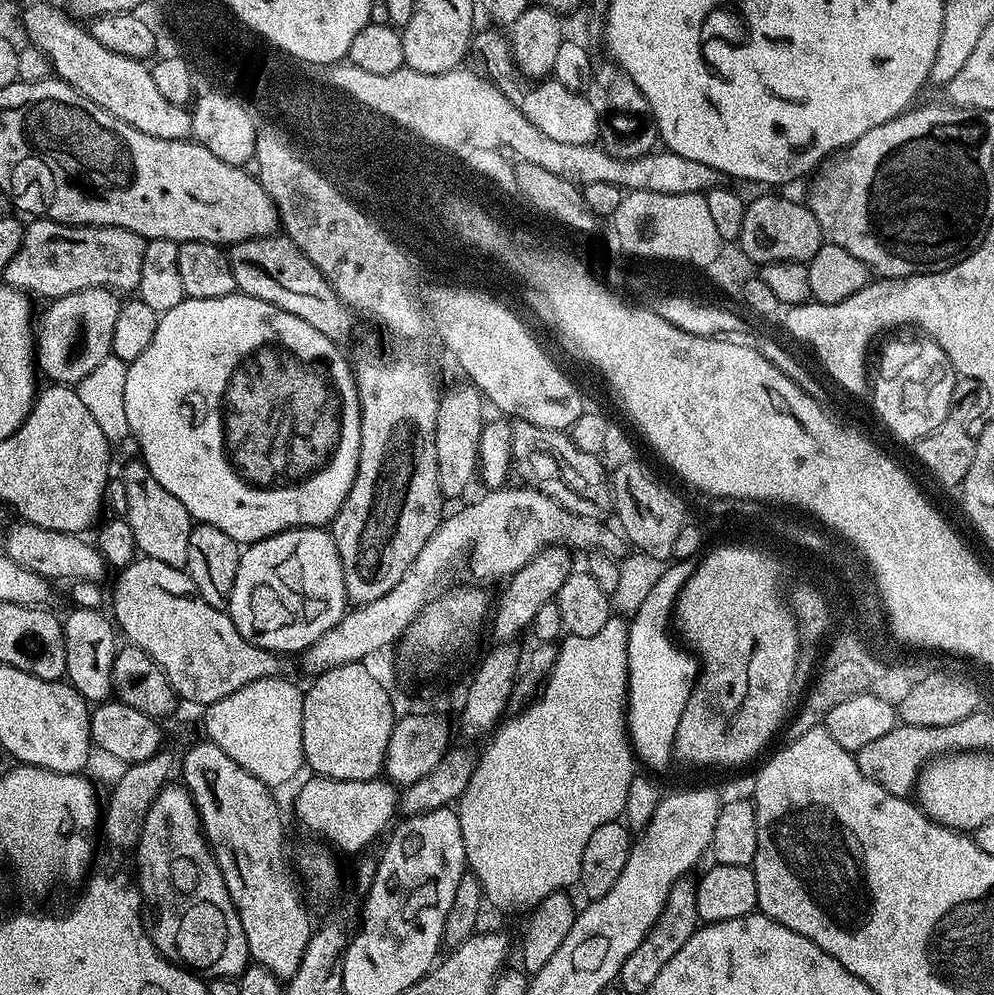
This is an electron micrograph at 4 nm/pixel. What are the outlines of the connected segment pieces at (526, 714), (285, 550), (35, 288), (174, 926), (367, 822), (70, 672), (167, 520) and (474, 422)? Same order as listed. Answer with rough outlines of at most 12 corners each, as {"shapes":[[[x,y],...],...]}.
{"shapes":[[[629,621],[565,635],[458,801],[496,908],[624,815]],[[331,531],[247,545],[238,634],[299,654],[350,601]],[[36,218],[2,274],[45,301],[139,289],[145,239]],[[188,789],[134,849],[150,942],[204,978],[250,964]],[[318,775],[296,796],[306,831],[362,851],[397,815],[387,779]],[[100,608],[63,617],[66,680],[89,702],[113,695],[118,632]],[[143,459],[124,468],[140,556],[187,569],[191,514]],[[443,389],[434,422],[438,486],[456,500],[477,479],[486,401]]]}

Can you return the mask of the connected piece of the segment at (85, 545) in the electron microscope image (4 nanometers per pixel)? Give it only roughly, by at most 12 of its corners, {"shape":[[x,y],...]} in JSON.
{"shape":[[16,522],[3,555],[50,582],[100,582],[91,539]]}

